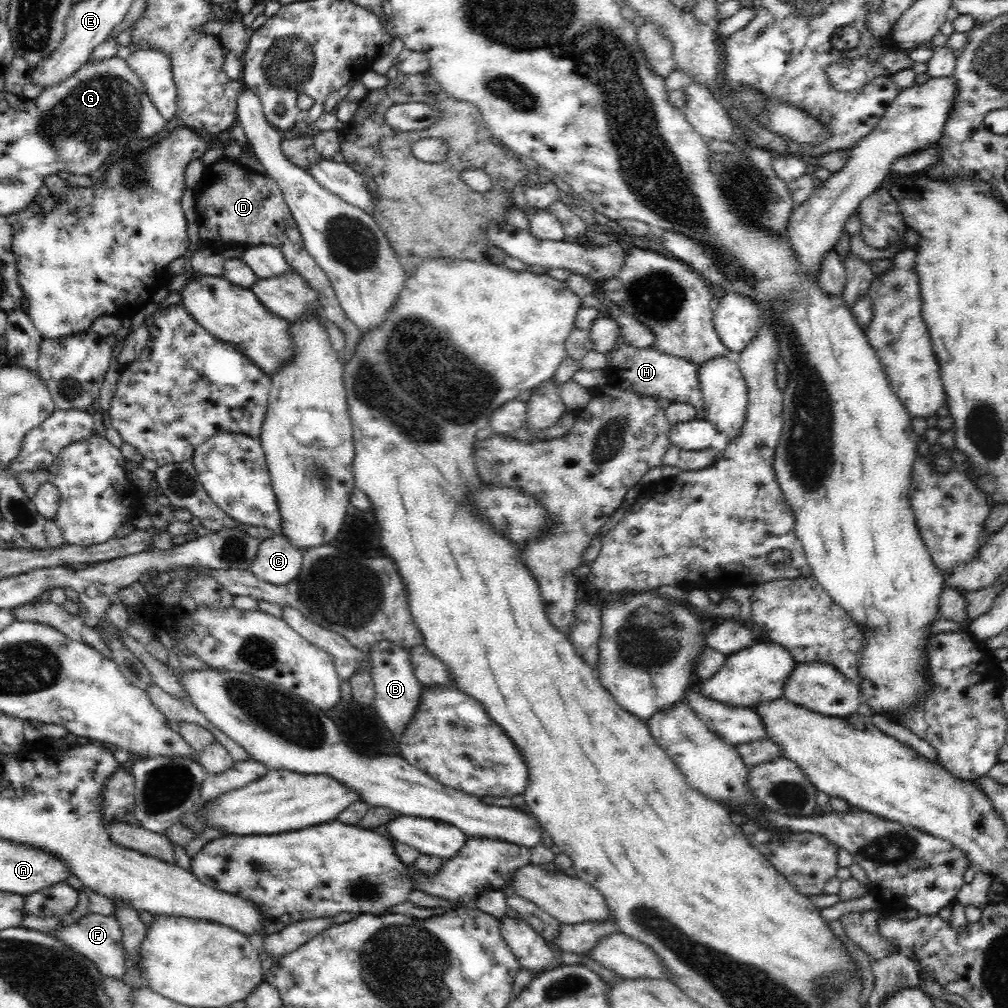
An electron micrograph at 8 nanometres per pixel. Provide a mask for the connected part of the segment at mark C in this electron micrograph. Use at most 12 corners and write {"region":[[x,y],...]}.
{"region":[[283,533],[264,539],[250,570],[274,586],[292,582],[303,552]]}

